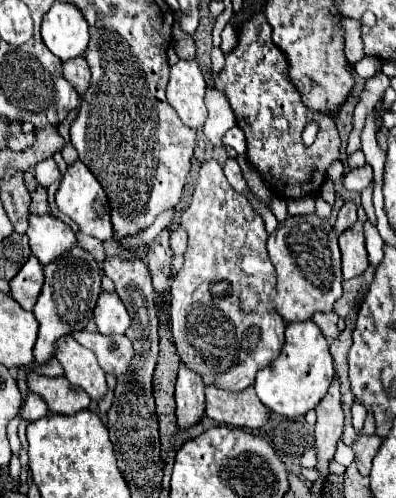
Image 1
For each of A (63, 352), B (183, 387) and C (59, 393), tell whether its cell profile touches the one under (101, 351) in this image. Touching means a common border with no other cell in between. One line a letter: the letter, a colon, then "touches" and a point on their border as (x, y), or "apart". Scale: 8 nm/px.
A: touches (91, 350)
B: apart
C: apart

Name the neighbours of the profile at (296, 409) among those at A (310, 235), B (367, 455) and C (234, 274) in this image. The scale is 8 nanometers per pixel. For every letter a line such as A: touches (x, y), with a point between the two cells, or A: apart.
A: touches (299, 320)
B: apart
C: touches (276, 358)

